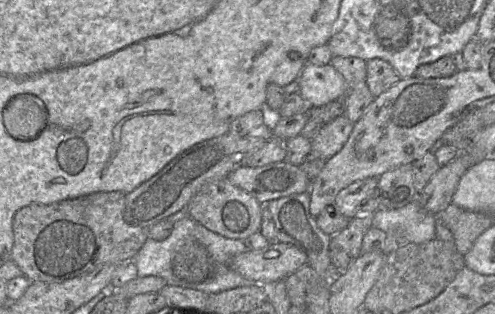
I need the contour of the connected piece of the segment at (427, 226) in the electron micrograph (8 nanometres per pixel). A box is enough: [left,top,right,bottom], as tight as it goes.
[372,198,436,245]

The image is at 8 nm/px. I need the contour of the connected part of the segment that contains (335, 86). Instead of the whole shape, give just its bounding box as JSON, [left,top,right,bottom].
[298,63,349,107]

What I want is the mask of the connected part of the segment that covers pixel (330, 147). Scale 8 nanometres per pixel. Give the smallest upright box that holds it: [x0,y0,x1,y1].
[311,114,354,160]

